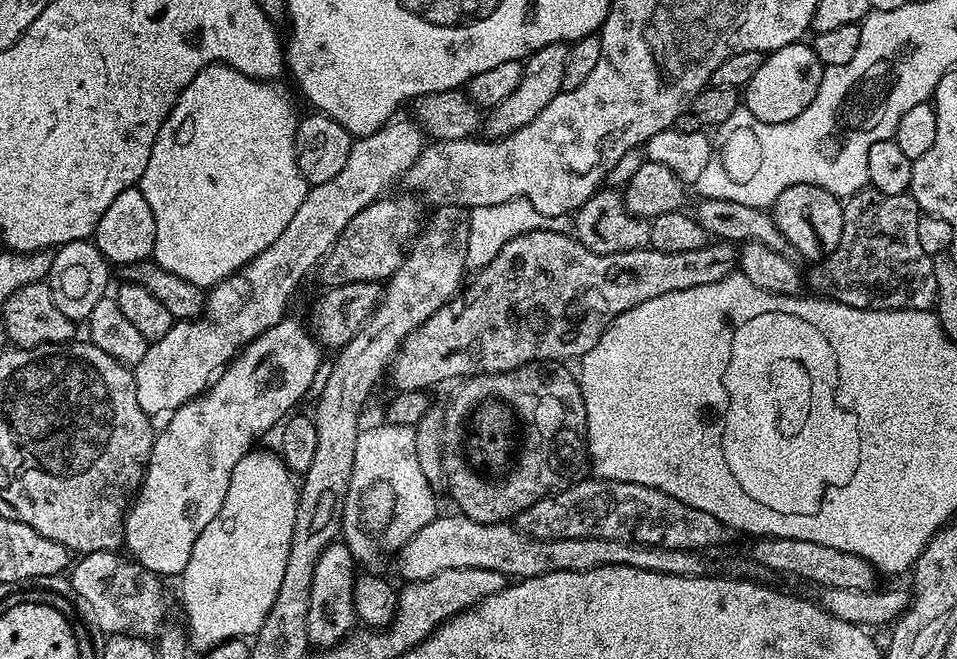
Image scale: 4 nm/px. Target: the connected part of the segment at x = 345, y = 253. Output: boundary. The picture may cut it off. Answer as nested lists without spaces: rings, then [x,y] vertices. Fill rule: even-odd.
[[[407,195],[397,200],[376,200],[366,206],[366,210],[350,218],[346,230],[338,234],[338,242],[334,242],[331,252],[326,253],[318,265],[320,280],[325,289],[346,286],[350,282],[386,282],[395,274],[398,266],[402,266],[412,241],[420,235],[422,227],[421,201],[415,195]]]

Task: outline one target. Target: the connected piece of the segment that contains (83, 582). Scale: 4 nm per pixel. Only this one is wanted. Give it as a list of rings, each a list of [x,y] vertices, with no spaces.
[[[119,551],[86,552],[77,560],[80,561],[70,568],[72,592],[84,603],[87,619],[97,629],[100,627],[107,634],[152,638],[165,627],[168,604],[164,601],[165,581],[161,577]]]

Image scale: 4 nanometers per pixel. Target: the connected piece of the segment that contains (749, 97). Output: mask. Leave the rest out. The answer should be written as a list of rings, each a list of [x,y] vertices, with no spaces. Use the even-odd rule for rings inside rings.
[[[797,42],[790,46],[782,46],[777,52],[769,52],[764,57],[762,66],[750,78],[750,82],[742,89],[743,107],[754,114],[762,122],[781,124],[790,122],[790,118],[798,118],[810,102],[814,102],[814,94],[818,94],[818,86],[822,82],[825,67],[818,54],[814,54],[811,43]]]

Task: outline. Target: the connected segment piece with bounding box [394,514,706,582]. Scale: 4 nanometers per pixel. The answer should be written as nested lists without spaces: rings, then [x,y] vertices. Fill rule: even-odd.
[[[437,515],[410,542],[395,553],[396,568],[401,581],[425,580],[442,570],[477,568],[494,570],[506,578],[529,580],[555,572],[585,572],[602,566],[630,566],[667,576],[700,576],[705,573],[704,559],[699,553],[669,548],[640,548],[636,544],[614,542],[606,538],[566,538],[565,540],[535,540],[511,523],[479,524],[469,516]]]

